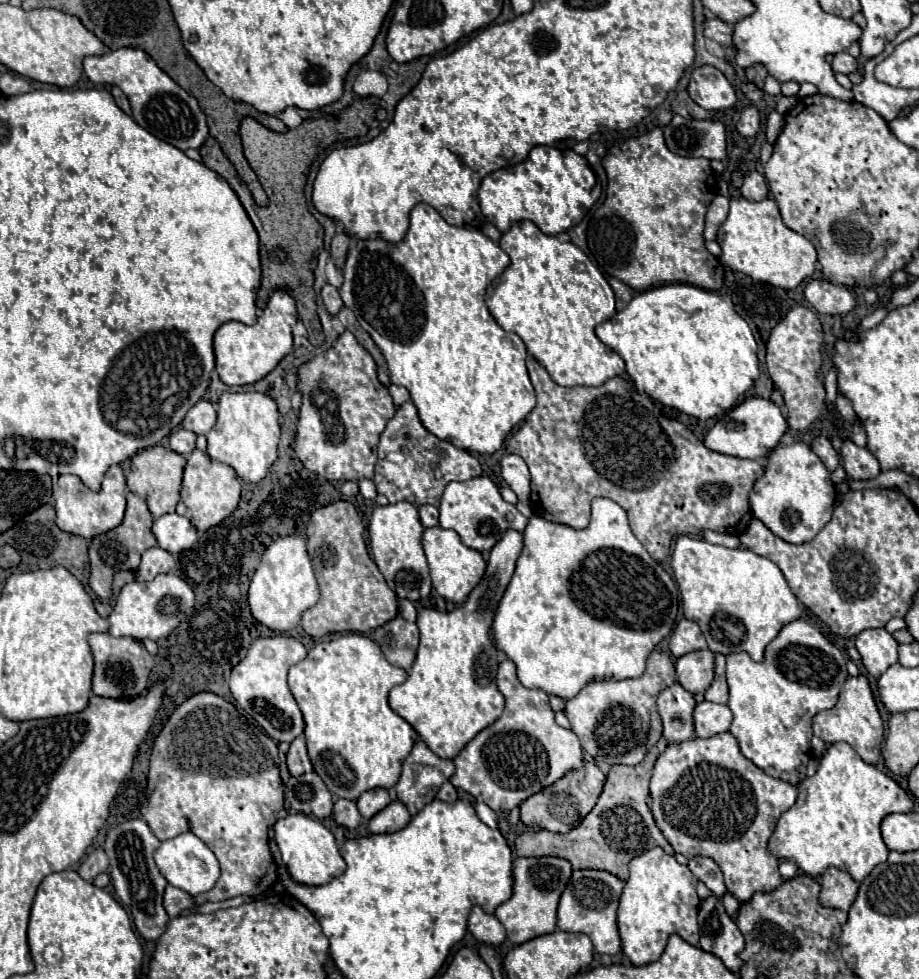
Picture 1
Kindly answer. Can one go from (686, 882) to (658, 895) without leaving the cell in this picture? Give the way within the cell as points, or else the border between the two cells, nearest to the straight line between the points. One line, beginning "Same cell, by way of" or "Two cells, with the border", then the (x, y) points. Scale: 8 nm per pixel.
Same cell, by way of (673, 880), (659, 884)

